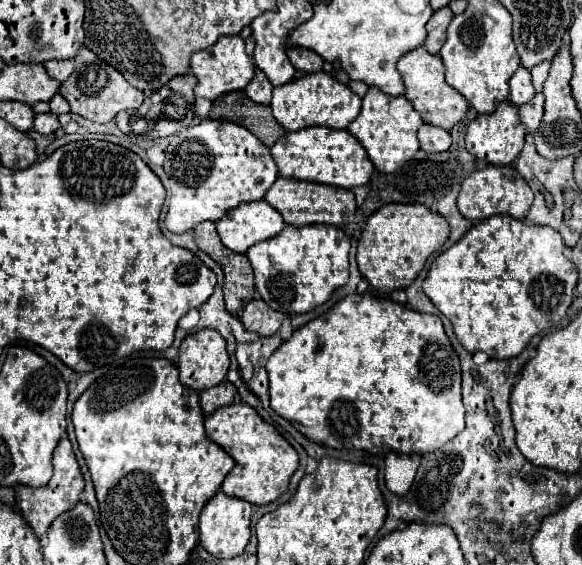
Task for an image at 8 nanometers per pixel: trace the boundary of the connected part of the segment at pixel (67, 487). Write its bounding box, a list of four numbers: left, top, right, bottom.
[16,438,84,536]

